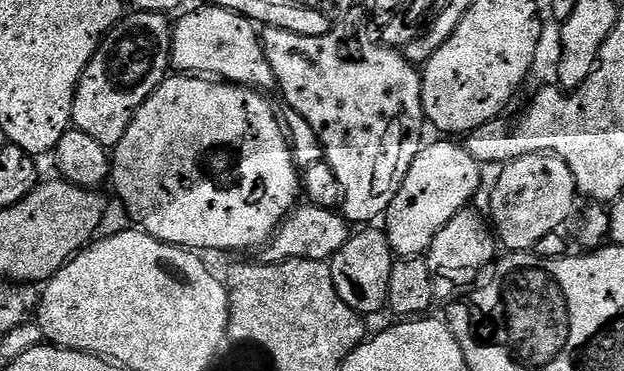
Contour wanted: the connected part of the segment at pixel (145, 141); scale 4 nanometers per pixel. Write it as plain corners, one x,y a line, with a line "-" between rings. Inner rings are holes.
171,74
164,79
163,83
156,88
155,92
144,102
144,104
135,109
135,116
131,120
131,124
125,130
125,134
121,138
119,144
114,145
113,148
113,159
111,160
111,174
109,177
110,183
115,183
115,192
119,195
121,203
127,207
127,212
136,220
138,227
150,234
155,236
159,240
164,240
167,244
177,244
180,248
190,248
192,250
204,250
203,248
216,248
219,252
231,252
234,248
255,248
258,249
260,246
267,243
275,234
276,228
283,223
287,218
288,212
292,211
296,207
297,201
301,196
301,172
300,169
295,166
295,159
291,156
291,146
289,143
288,133
285,131
284,125
275,117
275,112
271,109
271,104
266,100
262,91
254,88
248,88
245,84
235,84
232,82
224,82
219,78
204,78
199,74

